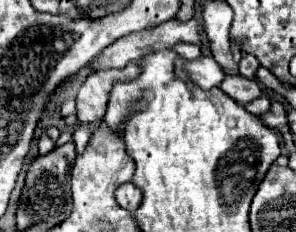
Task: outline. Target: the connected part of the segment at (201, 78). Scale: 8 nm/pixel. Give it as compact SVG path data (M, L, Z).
M200 56L198 60L192 60L192 62L180 60L180 64L188 72L192 82L196 82L202 90L214 88L224 80L224 70L220 68L220 64L216 64L214 58Z

